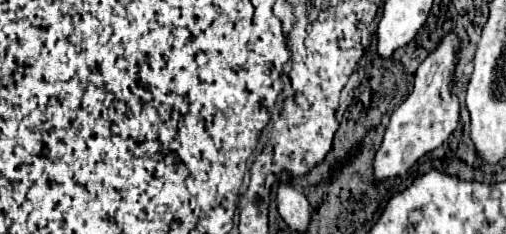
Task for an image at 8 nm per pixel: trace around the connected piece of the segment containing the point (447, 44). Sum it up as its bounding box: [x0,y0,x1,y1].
[375,31,461,181]

